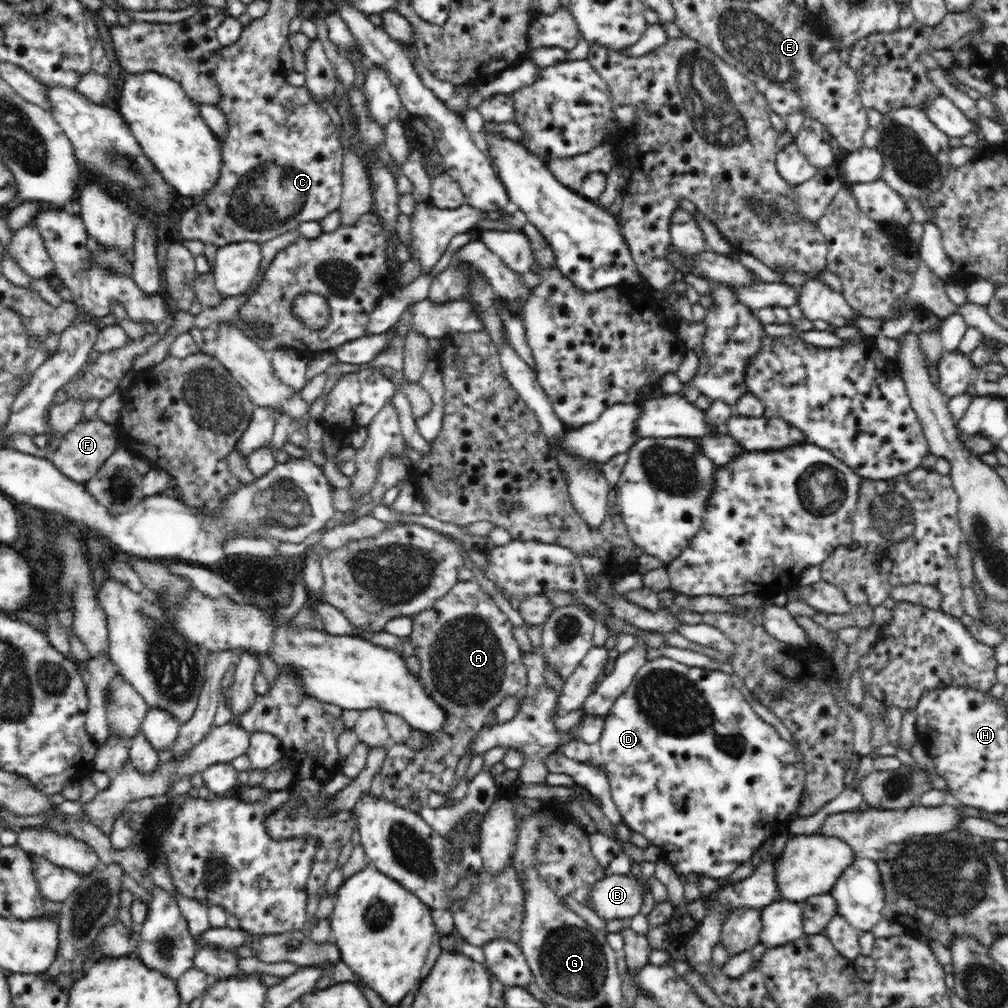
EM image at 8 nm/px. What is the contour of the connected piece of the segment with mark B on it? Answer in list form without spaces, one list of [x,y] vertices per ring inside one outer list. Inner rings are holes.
[[[606,874],[591,886],[587,906],[606,921],[615,918],[630,920],[639,913],[643,892],[648,887],[643,886],[644,881],[629,875]]]

